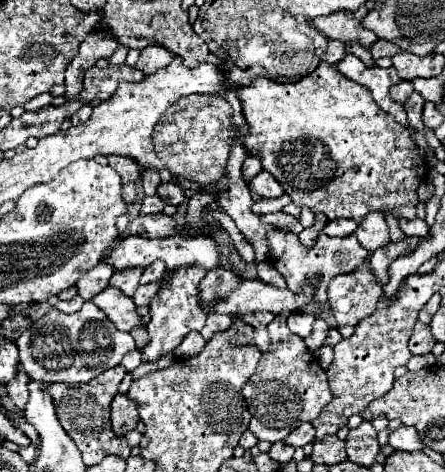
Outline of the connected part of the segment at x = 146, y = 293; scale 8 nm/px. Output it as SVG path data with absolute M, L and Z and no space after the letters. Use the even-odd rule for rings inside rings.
M166 271L166 273L162 275L162 279L158 279L158 281L154 281L154 283L148 283L148 285L140 285L138 291L136 291L136 295L132 297L134 303L136 303L136 305L148 305L148 303L152 301L152 297L160 291L162 283L166 283L166 279L172 277L170 273L172 273L172 271Z

